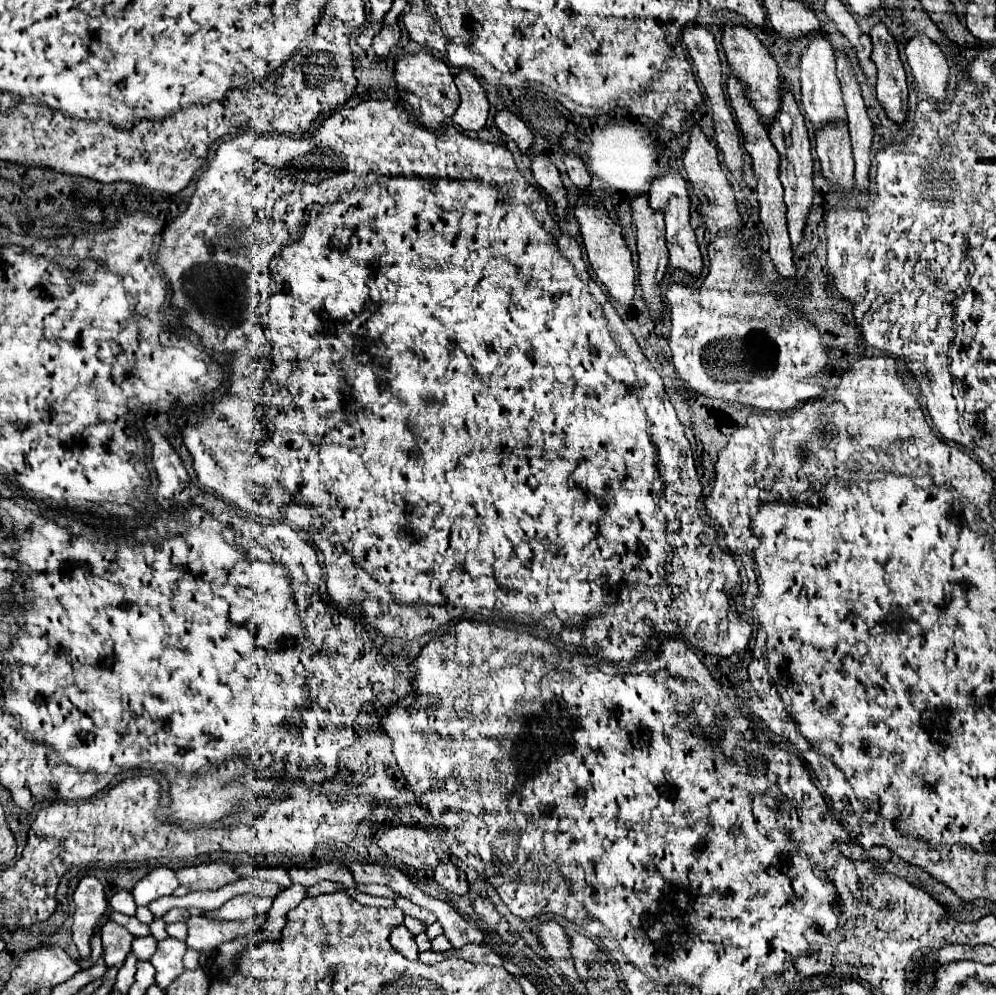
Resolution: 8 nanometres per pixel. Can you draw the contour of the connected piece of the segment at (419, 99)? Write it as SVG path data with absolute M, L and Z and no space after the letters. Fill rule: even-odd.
M430 53L400 55L396 61L396 85L398 91L404 95L404 99L408 101L408 105L416 113L420 113L418 121L424 127L440 129L444 121L450 119L458 109L460 97L458 97L458 87L454 85L454 77L448 65Z

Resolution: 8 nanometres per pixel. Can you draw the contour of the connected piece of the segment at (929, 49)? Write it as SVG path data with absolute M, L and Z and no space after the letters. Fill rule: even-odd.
M916 35L906 43L906 57L912 69L916 89L926 93L936 103L946 101L948 63L940 47L924 35Z

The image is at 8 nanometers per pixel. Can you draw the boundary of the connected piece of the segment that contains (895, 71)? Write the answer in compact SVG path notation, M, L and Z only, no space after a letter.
M882 23L872 27L870 37L874 43L870 59L878 67L878 101L888 119L896 125L902 125L908 113L908 87L904 67L898 59L898 45Z

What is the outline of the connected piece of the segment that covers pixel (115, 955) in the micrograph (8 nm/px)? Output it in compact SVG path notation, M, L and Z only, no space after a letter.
M108 921L102 927L102 945L104 945L104 957L106 957L106 965L116 965L122 967L122 963L126 961L126 955L132 951L132 933L128 933L124 927L120 927L118 923Z

